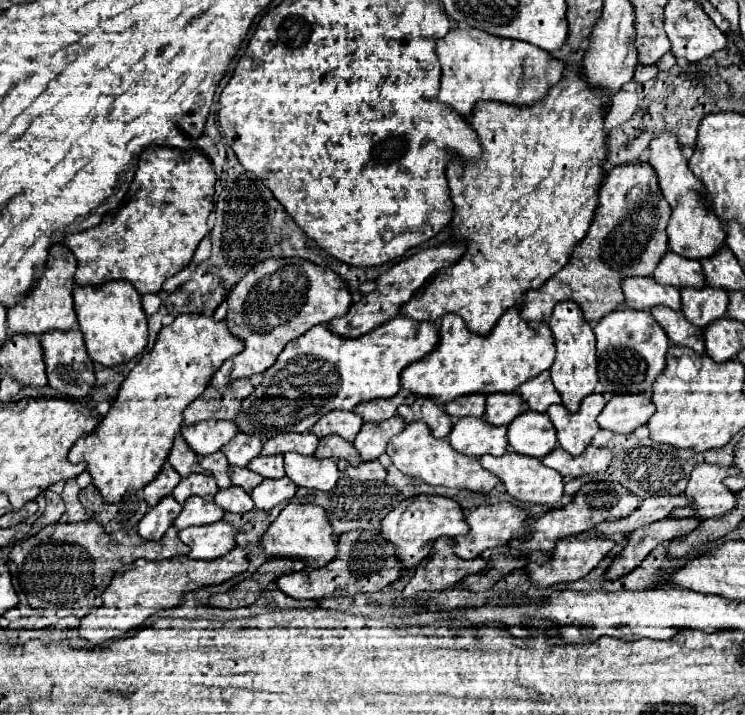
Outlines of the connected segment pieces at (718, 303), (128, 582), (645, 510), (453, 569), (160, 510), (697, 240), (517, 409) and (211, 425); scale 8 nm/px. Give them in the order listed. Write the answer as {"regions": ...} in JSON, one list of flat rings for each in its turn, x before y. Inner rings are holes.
{"regions":[[[704,287,700,291,684,289,682,295,682,313,684,317,700,329,706,329,718,319,726,317,728,311,728,293,712,287]],[[240,547,232,549,228,555,224,555,220,559,212,559,212,561,196,561,196,559,190,559,190,557,172,557,172,559,164,559,164,561,138,559,132,569,128,569,120,575,116,573,112,577,110,585,106,587,104,595,102,595,102,599,110,601,108,605,112,605,116,609,116,629,80,627,80,631,84,631,82,635,86,639,90,639,94,645,100,645,108,639,124,635,130,629,138,629,156,611,176,607,180,603,182,593,200,589,204,585,222,583,222,581,226,581,226,579,230,579,230,577,234,577,234,575,238,575,246,569,248,569,246,551,240,549]],[[678,495,678,497,648,497,640,503,640,507,632,515,628,515,624,519,616,519,614,523,610,523,610,527,616,533,628,535,642,525,650,525,658,519,668,517,674,507,684,507,684,505,688,505,688,499,684,495]],[[436,539,432,547,432,555,428,555,428,565,422,563,416,567,414,577,402,591,404,599,416,599,420,595,432,591,452,589,462,577,478,573,486,568,486,561,480,556,463,560,454,555,452,547,446,539]],[[164,497,156,507,152,507,138,523,138,533,148,539,156,541,162,539,168,527,174,523,174,519,180,515,182,505,174,497]],[[666,133,666,135,658,135,656,139,652,139,648,163,656,171,664,199,672,207,672,215,670,215,670,221,668,221,668,227,666,227,668,249,682,255,682,257,696,259,696,261,700,261,704,257,712,257,714,253,718,253,718,249,724,245,726,231,722,229,720,221,712,213,710,201,706,199,704,185,688,169,688,163,682,157,682,151,680,151,676,137],[702,201,706,201,706,207,704,207]],[[492,393,486,399,484,419,492,425,510,425,518,415,526,413,528,405,516,393]],[[202,421,200,425,182,427,182,437,200,457,220,451,238,433,232,421]]]}

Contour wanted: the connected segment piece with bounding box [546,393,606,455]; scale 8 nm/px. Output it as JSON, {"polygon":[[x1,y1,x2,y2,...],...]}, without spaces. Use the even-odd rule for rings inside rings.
{"polygon":[[592,393,582,401,578,413,566,411,564,405,548,407,546,413,558,431,560,447,566,449,570,455,582,455,600,429,596,417,604,409,604,405,606,399,600,393]]}

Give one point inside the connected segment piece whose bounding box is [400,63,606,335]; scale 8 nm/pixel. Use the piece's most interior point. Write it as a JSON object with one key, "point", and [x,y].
{"point":[520,211]}

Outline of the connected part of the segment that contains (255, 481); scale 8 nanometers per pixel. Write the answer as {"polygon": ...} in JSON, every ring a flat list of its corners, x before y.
{"polygon":[[230,467,230,479,232,479,232,485,238,485,238,487,242,487,244,491,252,491,256,485,260,485,262,483,262,477,260,475,256,475,254,471,250,471,250,469,240,469,240,467]]}

